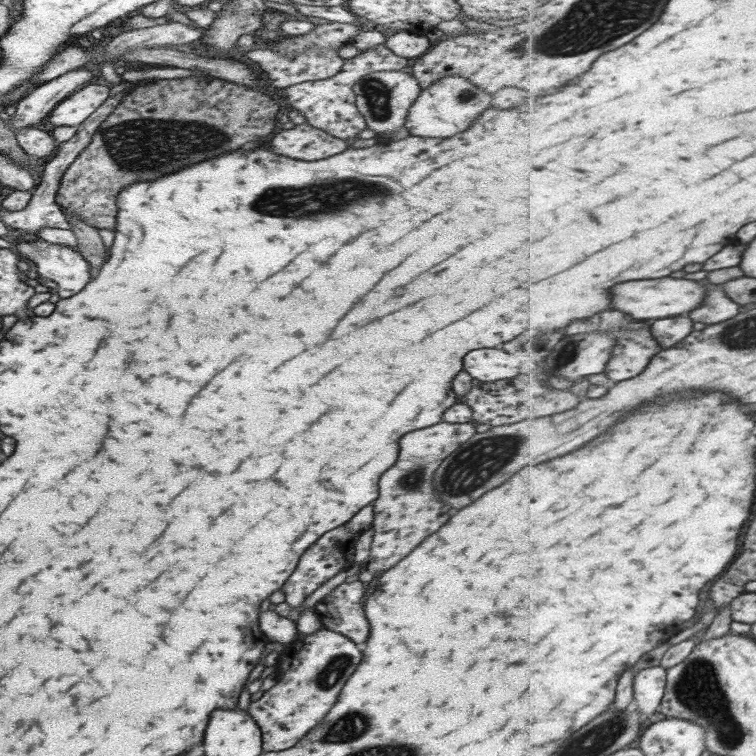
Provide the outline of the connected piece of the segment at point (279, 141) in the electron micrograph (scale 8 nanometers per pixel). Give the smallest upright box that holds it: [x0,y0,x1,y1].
[270,122,349,162]

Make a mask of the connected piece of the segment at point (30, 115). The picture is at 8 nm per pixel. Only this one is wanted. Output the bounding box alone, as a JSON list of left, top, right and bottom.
[5,65,91,133]

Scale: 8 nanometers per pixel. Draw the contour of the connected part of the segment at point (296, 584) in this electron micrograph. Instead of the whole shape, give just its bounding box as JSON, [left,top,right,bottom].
[281,525,359,608]

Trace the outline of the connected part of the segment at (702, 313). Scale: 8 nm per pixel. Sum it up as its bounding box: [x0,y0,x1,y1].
[689,282,739,324]

